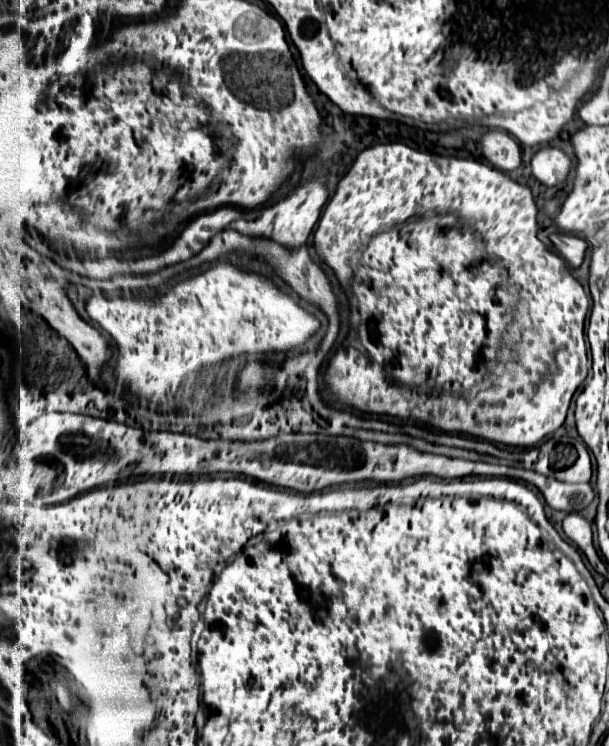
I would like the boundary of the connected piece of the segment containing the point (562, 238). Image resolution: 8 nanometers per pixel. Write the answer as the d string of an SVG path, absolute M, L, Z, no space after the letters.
M555 233L551 235L553 247L555 251L573 267L579 267L585 259L585 251L587 251L587 241L583 237L577 235L565 235L565 233Z

